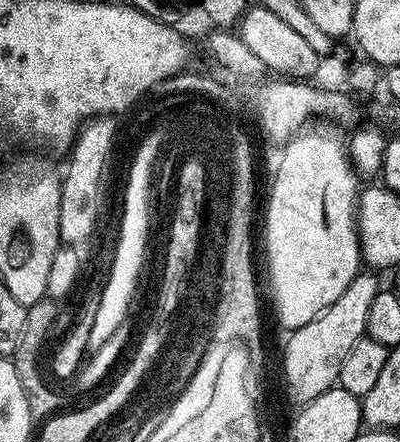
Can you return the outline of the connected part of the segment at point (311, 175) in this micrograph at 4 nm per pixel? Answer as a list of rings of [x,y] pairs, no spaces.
[[[312,124],[295,135],[285,145],[285,160],[280,165],[276,177],[270,182],[272,191],[268,194],[268,215],[264,218],[264,250],[268,253],[268,282],[272,285],[272,298],[276,301],[276,318],[288,332],[302,328],[302,324],[310,324],[310,320],[314,320],[322,311],[330,308],[330,304],[334,304],[334,300],[338,300],[338,296],[342,296],[342,292],[350,288],[350,280],[354,280],[362,270],[360,235],[356,232],[356,203],[360,197],[362,182],[349,161],[345,139],[340,139],[341,131],[331,128],[336,129],[328,124]]]

